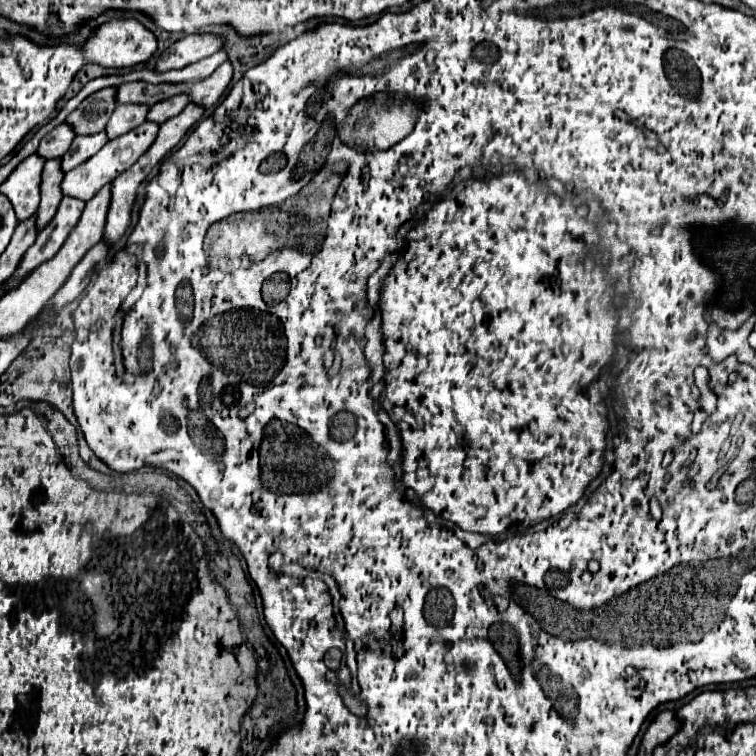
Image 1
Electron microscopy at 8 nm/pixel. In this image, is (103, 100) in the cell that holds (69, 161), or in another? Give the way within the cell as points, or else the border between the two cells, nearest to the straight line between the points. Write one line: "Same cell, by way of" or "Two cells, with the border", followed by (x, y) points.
Two cells, with the border (75, 136), (95, 135), (105, 130)

